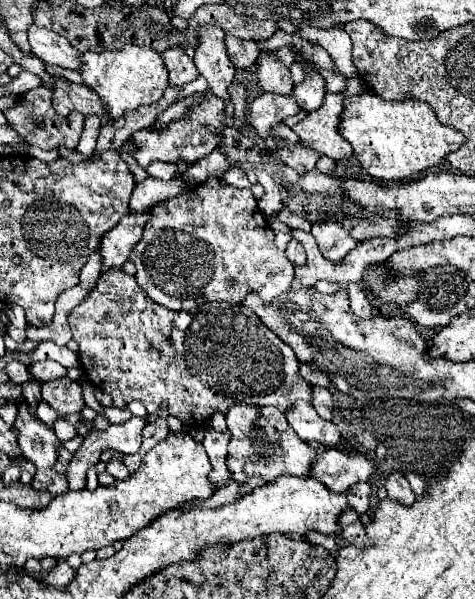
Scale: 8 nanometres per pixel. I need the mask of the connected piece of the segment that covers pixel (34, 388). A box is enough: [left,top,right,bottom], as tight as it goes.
[22,382,42,416]

